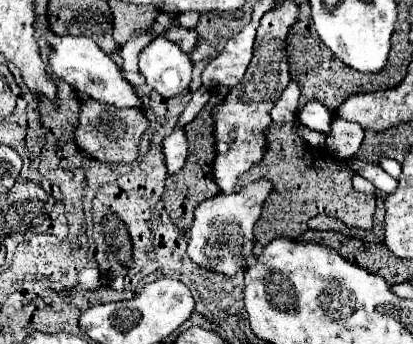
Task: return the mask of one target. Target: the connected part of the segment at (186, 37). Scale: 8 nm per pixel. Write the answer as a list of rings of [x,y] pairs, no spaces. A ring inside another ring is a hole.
[[[170,28],[166,34],[166,38],[170,38],[174,44],[178,44],[180,48],[194,48],[196,40],[198,40],[198,34],[196,30],[188,30],[188,28]]]

